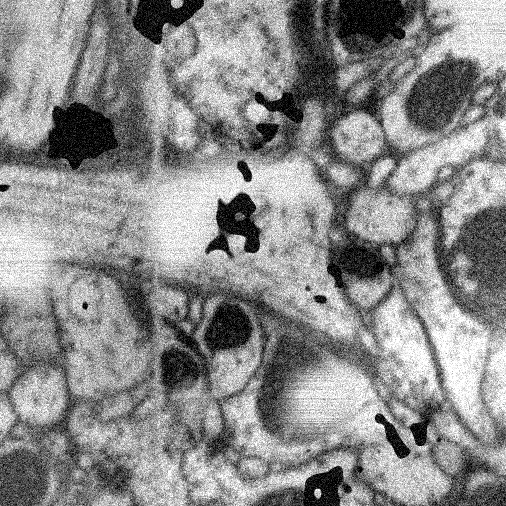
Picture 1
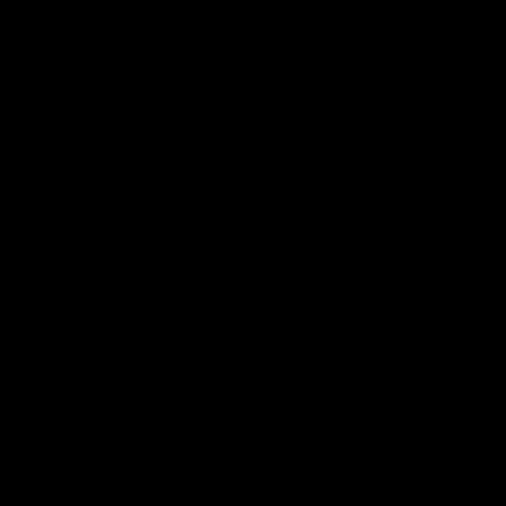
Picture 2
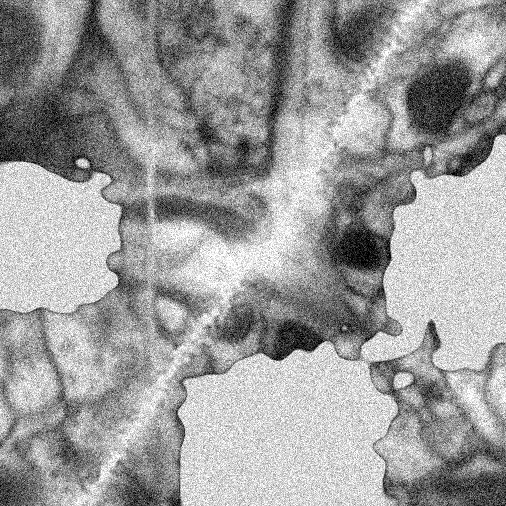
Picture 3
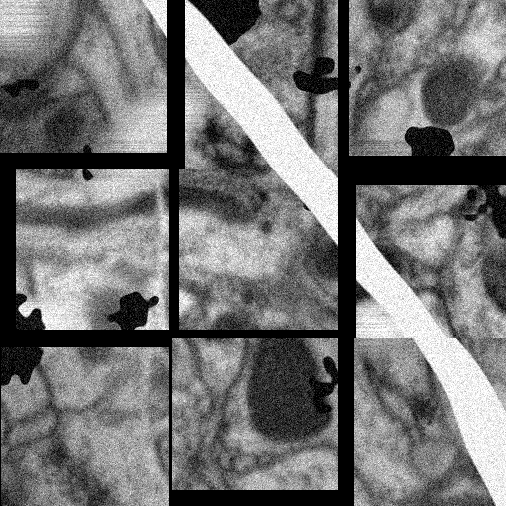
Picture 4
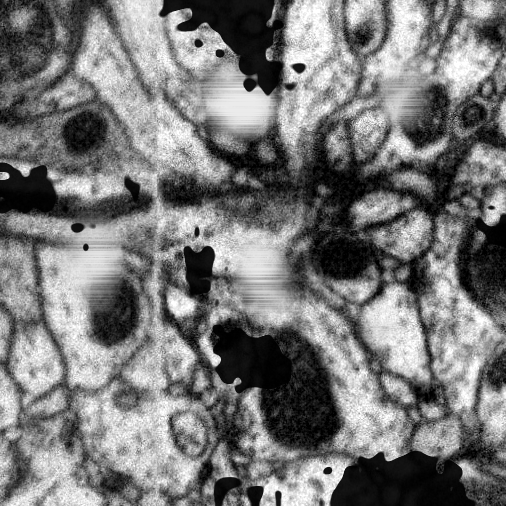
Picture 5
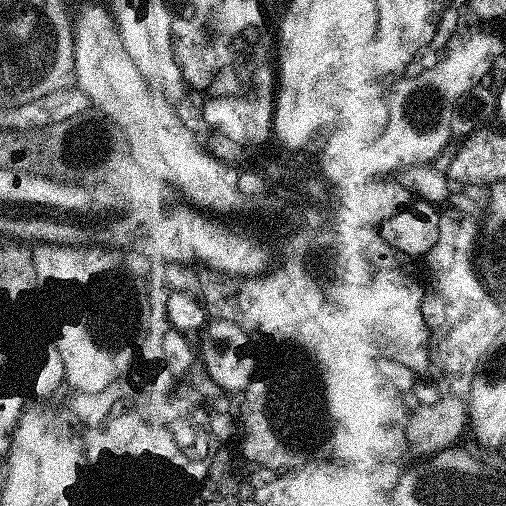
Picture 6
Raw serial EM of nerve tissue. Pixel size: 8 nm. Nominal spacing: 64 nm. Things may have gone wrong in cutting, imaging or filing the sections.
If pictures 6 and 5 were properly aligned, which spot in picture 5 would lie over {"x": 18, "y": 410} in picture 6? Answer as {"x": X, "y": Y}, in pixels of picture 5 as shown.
{"x": 18, "y": 402}

